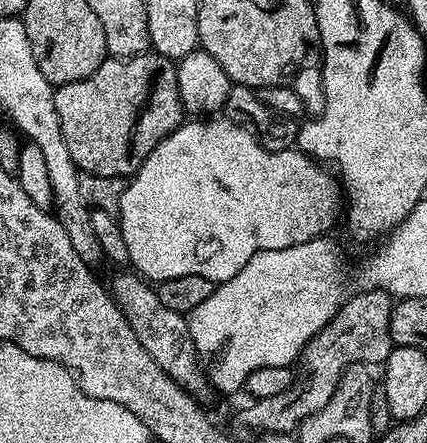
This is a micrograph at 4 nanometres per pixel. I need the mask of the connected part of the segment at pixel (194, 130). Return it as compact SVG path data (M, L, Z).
M189 119L178 125L177 130L162 139L155 147L155 151L151 151L151 155L147 155L147 159L137 168L137 172L128 178L119 210L121 230L127 243L129 265L150 283L176 279L179 275L203 275L203 279L214 283L226 281L231 279L231 275L239 275L239 271L243 271L243 267L247 267L247 263L259 251L279 251L283 247L314 241L316 237L325 237L328 229L336 223L337 216L340 213L342 216L342 182L324 164L314 161L296 147L274 153L267 151L248 129L239 127L233 121L215 120L217 119Z

